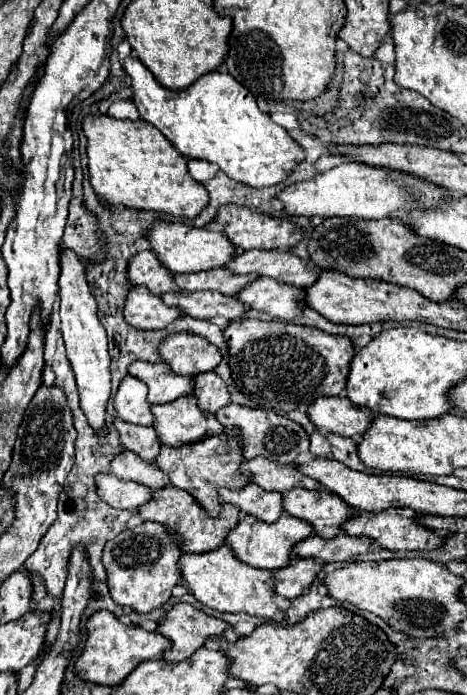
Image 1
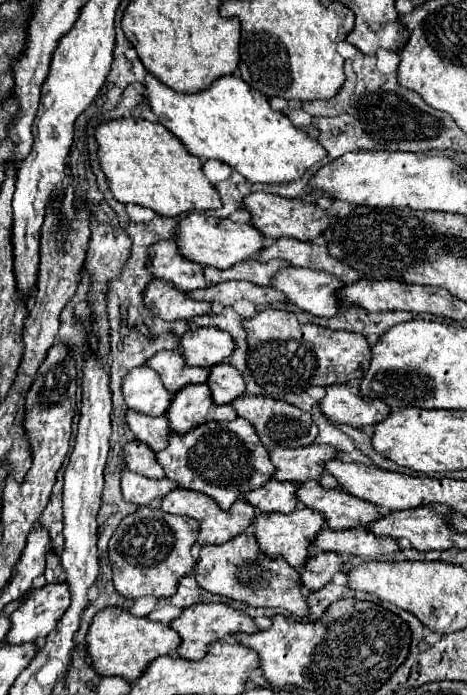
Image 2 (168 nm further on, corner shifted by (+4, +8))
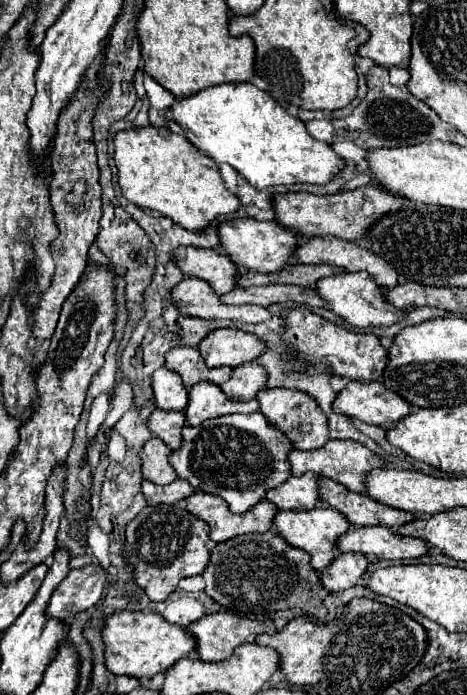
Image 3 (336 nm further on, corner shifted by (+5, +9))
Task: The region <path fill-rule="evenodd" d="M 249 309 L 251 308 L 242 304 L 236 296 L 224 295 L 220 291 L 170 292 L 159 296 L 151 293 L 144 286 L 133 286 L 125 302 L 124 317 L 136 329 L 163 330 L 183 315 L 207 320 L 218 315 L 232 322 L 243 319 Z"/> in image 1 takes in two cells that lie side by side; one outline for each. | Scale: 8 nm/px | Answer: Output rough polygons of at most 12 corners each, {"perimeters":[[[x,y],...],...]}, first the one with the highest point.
{"perimeters":[[[144,286],[130,289],[125,320],[163,330],[183,315]],[[220,291],[170,292],[160,297],[184,315],[232,322],[251,309]]]}

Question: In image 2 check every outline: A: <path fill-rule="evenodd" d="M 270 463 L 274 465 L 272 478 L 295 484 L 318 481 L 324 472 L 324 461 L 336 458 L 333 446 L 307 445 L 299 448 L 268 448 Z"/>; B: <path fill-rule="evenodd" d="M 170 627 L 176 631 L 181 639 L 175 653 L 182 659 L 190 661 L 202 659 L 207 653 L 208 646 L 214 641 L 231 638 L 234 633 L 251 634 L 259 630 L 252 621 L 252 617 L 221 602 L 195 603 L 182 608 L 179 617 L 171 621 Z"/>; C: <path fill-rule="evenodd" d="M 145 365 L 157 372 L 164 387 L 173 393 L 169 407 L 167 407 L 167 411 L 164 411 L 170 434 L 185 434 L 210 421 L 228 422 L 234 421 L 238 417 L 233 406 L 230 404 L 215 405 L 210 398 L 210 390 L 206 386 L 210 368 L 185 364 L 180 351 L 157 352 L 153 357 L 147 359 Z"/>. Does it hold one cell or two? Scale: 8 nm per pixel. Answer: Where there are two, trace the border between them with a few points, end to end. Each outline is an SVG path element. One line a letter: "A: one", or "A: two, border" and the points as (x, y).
A: one
B: one
C: two, border (205, 384), (187, 384), (173, 394)

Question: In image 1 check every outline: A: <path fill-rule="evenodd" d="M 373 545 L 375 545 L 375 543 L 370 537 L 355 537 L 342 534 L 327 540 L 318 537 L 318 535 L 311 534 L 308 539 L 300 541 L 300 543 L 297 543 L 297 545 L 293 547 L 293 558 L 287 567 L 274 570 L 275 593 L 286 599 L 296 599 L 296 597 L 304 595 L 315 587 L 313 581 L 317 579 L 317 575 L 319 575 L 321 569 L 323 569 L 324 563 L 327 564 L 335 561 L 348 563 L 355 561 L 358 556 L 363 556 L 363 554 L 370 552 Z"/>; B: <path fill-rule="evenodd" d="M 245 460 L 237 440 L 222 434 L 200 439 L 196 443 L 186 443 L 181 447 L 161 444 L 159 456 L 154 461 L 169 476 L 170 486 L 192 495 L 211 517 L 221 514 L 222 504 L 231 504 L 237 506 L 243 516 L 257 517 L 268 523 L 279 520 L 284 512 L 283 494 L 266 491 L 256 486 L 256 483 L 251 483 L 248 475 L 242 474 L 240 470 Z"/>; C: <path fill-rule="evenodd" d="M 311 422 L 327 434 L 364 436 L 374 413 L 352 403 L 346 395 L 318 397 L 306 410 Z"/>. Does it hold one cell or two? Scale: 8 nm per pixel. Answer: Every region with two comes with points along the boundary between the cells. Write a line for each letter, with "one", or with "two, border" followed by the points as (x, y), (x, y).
A: two, border (293, 557), (310, 557), (322, 564)
B: two, border (250, 482), (240, 488), (222, 487), (217, 492), (218, 499), (222, 503)
C: one

